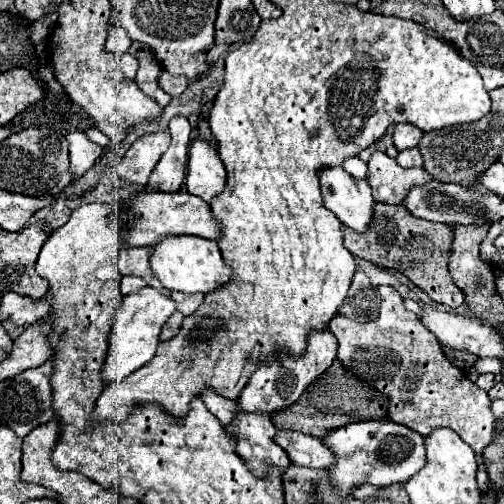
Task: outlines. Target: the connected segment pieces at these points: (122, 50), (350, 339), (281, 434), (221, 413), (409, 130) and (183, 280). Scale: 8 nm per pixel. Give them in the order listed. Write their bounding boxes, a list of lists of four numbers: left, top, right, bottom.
[[106,24,132,56],[328,286,494,454],[276,430,334,468],[201,388,236,426],[394,124,422,150],[150,236,232,294]]

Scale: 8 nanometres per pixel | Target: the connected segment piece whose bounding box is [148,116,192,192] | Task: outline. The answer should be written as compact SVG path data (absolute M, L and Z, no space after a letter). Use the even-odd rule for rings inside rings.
M174 116L170 120L170 148L162 154L156 168L150 174L148 186L160 192L176 192L182 188L186 178L188 142L190 142L190 122L184 116Z

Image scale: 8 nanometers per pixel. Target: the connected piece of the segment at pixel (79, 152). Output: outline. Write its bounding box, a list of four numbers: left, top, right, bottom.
[66,130,102,178]

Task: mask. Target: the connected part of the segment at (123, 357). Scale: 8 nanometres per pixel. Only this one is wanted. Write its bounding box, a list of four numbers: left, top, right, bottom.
[102,286,174,384]

